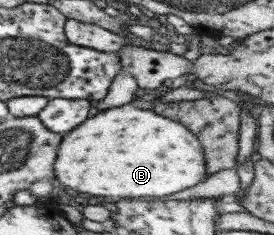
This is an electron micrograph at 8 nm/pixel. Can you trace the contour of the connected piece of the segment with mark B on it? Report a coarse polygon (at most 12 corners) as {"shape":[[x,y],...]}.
{"shape":[[131,104],[65,136],[55,177],[115,199],[208,177],[189,128]]}

